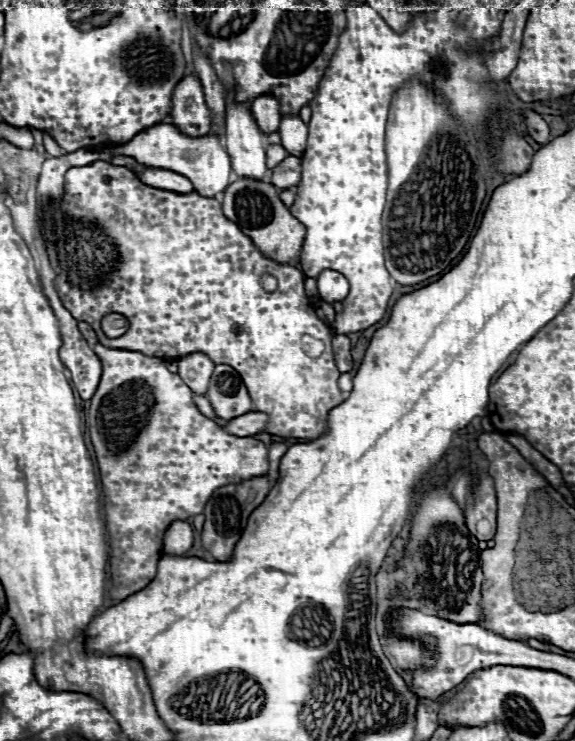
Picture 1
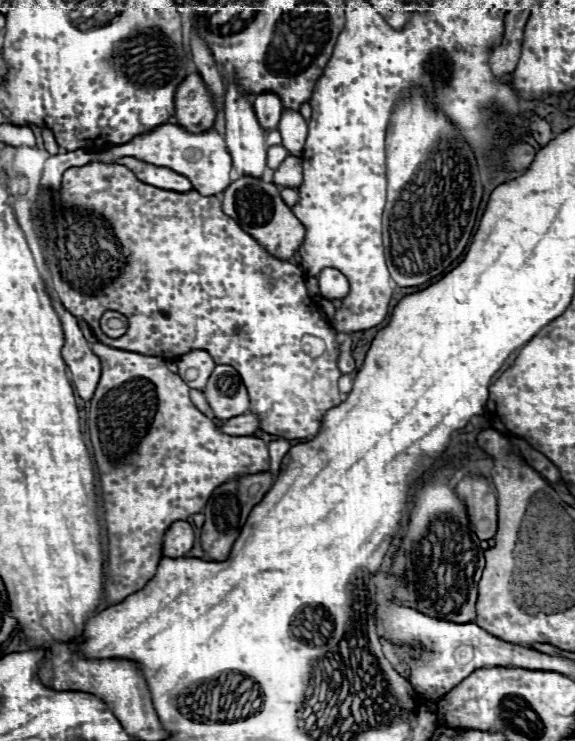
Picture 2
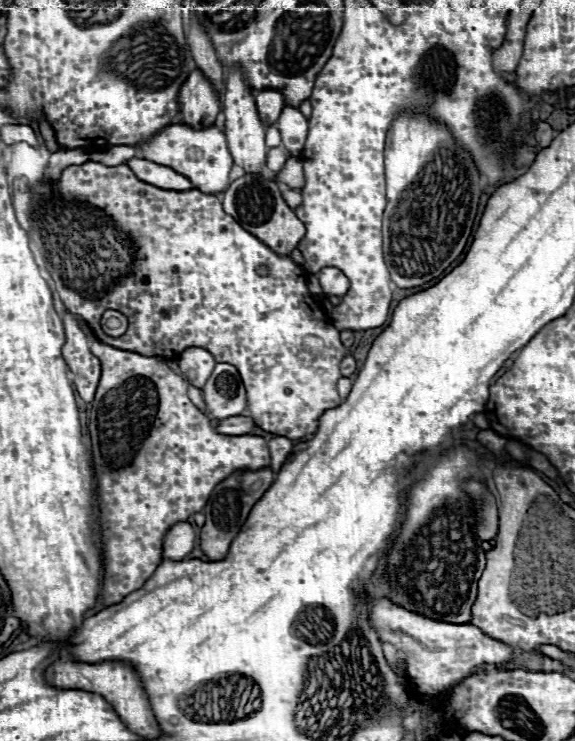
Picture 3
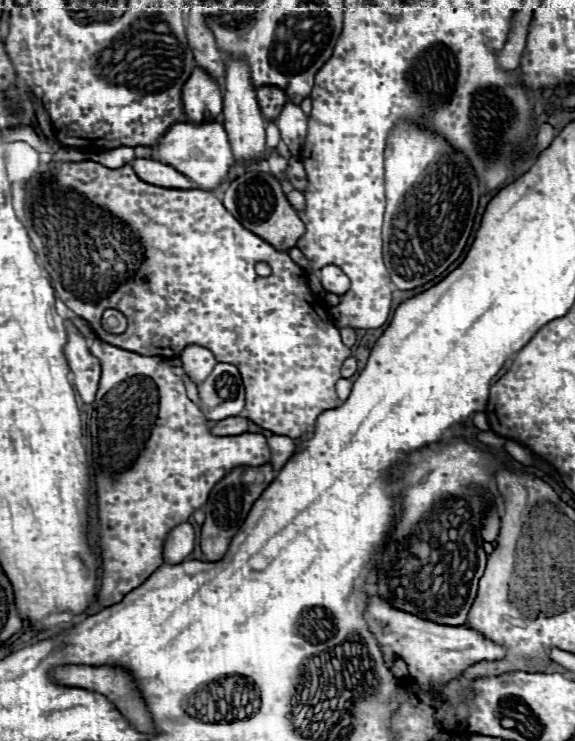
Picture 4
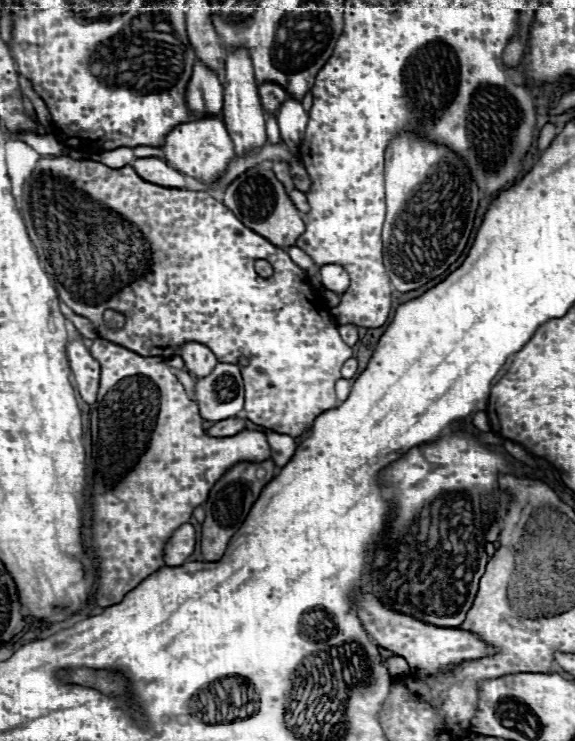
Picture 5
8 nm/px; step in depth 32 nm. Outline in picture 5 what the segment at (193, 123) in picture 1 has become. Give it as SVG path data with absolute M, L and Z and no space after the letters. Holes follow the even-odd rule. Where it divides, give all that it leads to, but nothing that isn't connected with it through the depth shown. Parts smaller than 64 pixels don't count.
M196 62L192 80L186 88L186 102L192 114L200 114L198 118L216 116L222 112L222 84L214 70L210 70L206 64Z

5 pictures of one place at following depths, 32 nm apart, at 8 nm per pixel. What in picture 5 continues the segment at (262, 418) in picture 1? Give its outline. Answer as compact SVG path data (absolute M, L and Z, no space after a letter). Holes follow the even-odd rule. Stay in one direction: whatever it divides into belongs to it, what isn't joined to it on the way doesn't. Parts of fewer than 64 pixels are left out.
M228 418L228 420L220 420L216 422L212 428L208 428L208 434L214 438L226 438L226 436L234 436L240 430L246 428L246 422L240 418Z

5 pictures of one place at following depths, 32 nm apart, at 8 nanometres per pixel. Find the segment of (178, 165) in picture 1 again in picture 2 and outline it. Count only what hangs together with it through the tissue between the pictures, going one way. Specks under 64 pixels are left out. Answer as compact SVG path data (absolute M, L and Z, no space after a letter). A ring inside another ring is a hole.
M164 124L156 130L152 130L150 134L138 136L130 144L112 146L110 150L96 152L94 156L96 156L96 162L104 162L104 164L116 164L120 158L134 156L138 160L144 160L144 162L150 162L156 166L172 168L174 172L188 176L188 180L192 180L192 184L194 184L194 190L198 190L204 196L216 196L220 192L224 192L224 188L228 188L228 184L230 184L228 176L232 170L232 158L228 156L224 136L214 128L210 128L208 132L194 134L178 124Z

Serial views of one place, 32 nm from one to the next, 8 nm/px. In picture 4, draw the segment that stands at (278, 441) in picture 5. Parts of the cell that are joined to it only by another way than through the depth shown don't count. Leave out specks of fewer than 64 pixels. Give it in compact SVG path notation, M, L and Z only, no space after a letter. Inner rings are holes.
M272 434L268 438L268 446L272 450L272 466L274 466L274 470L280 470L290 460L290 456L294 454L294 448L296 448L292 438L278 436L278 434Z

